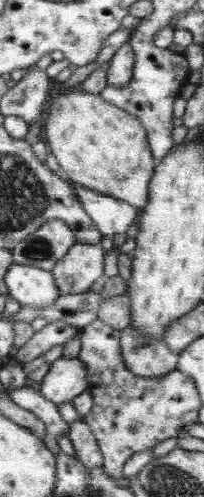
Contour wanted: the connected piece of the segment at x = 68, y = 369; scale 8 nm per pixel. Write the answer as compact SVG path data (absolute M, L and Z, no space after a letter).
M81 358L57 360L45 379L40 392L59 407L72 404L90 389L90 375Z

